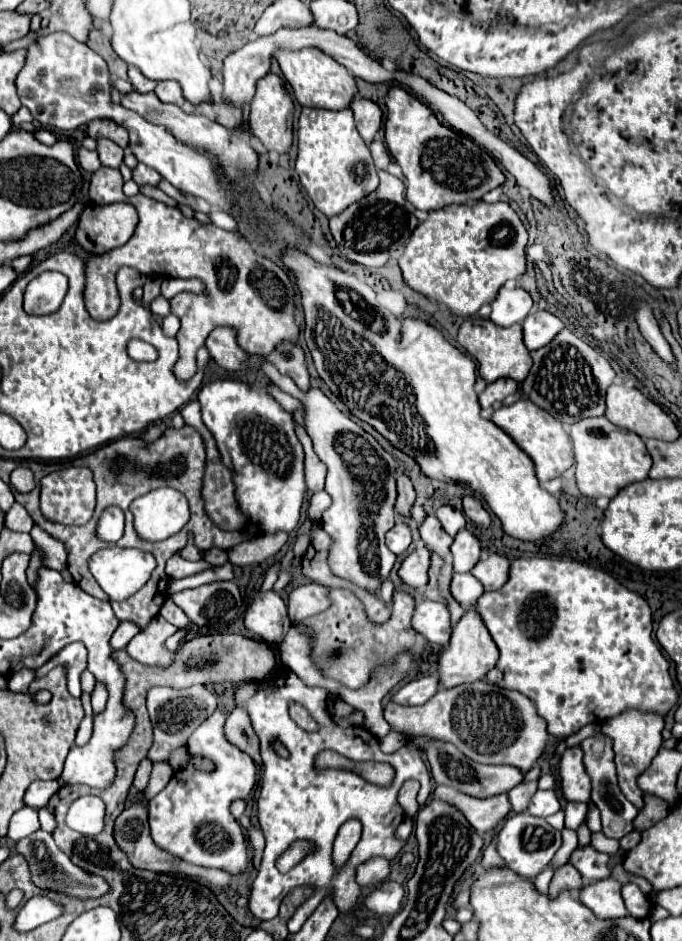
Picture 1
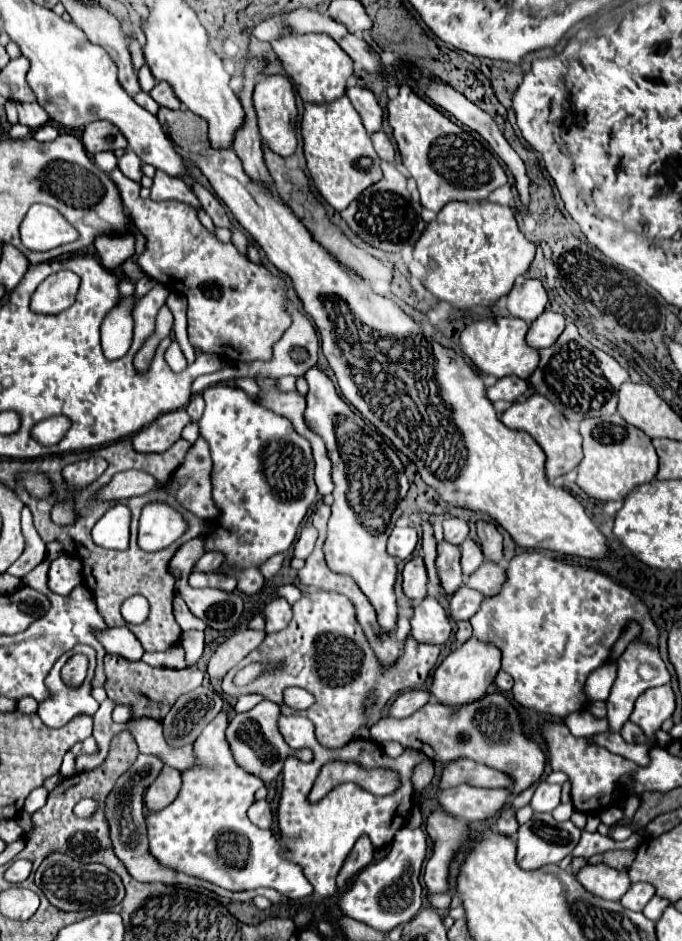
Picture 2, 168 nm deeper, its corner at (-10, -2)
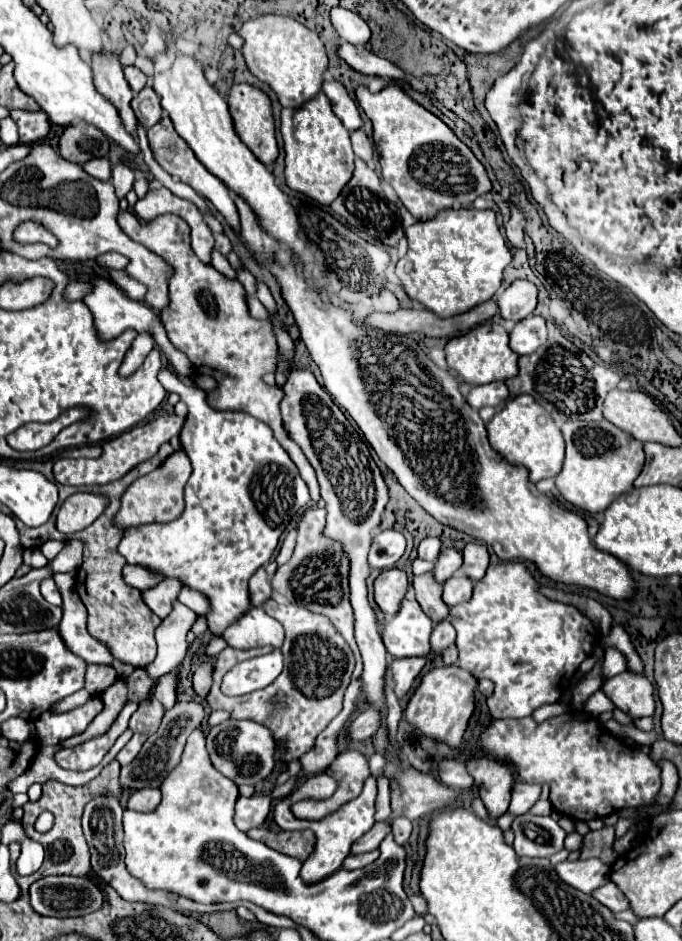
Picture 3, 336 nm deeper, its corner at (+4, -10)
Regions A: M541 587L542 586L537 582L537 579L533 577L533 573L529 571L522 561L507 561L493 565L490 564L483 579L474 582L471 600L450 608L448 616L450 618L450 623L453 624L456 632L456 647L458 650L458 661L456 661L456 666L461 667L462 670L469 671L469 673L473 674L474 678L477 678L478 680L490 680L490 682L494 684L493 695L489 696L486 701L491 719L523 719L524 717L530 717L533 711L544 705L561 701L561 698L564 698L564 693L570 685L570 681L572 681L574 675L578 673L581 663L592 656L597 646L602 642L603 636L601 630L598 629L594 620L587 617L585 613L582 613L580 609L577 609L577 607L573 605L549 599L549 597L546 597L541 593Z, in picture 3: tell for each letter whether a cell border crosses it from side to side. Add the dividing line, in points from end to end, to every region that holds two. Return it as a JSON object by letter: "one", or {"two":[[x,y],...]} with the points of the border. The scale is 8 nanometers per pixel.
{"A":"one"}

